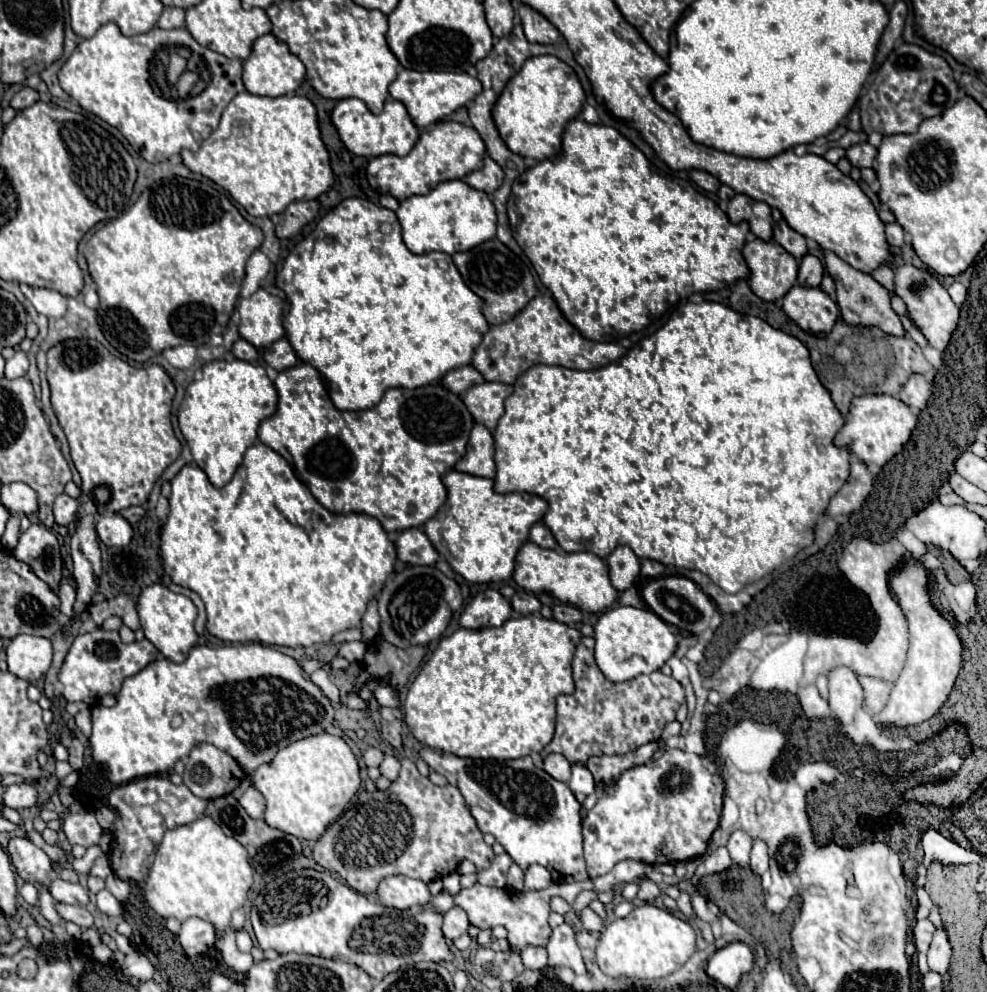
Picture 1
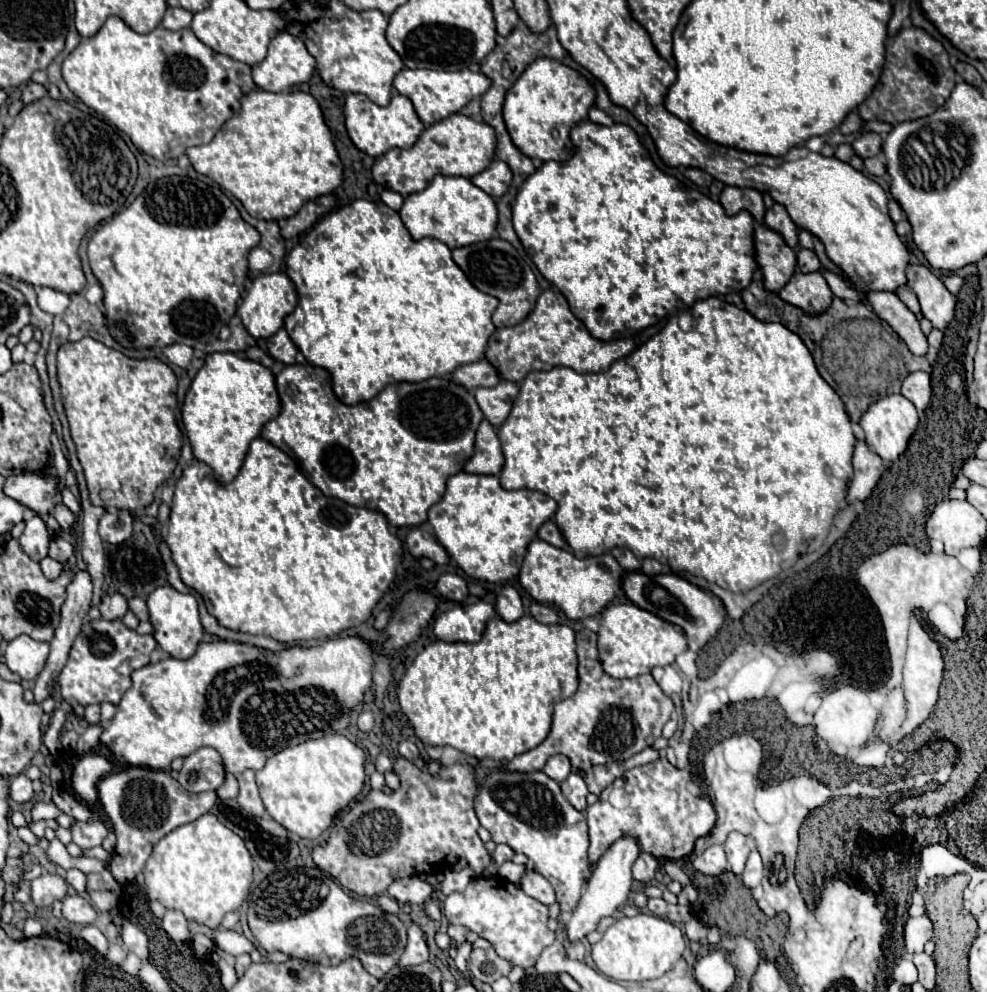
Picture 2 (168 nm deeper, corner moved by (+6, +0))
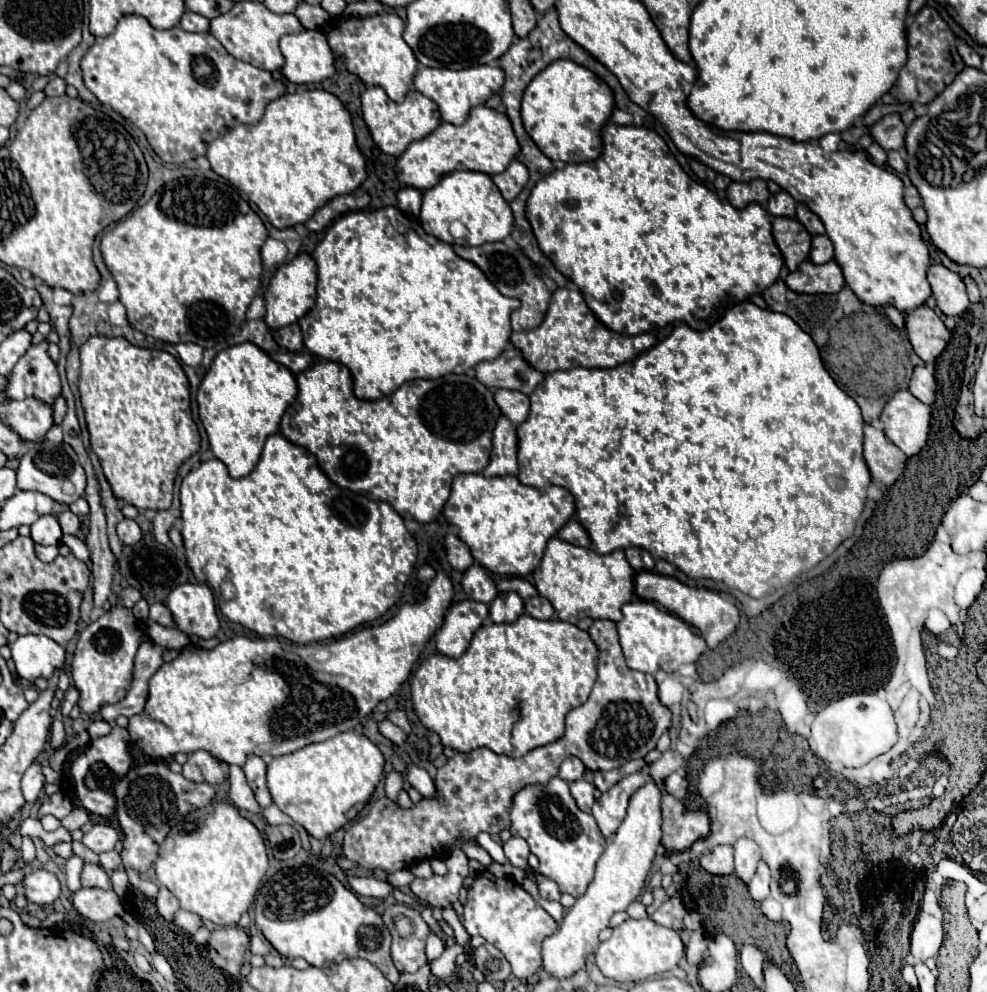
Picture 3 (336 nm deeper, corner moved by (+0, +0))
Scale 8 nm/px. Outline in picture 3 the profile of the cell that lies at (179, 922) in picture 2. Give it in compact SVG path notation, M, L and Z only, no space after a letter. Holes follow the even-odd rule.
M159 886L159 894L157 894L157 910L165 920L171 920L173 914L179 910L179 900L163 886Z

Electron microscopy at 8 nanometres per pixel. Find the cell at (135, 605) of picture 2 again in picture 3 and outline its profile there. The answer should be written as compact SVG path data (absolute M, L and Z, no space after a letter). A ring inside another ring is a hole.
M161 602L151 604L151 610L149 610L149 620L157 622L157 624L161 624L161 626L165 626L165 628L173 628L173 626L175 626L171 612L169 612L169 610L167 610L167 606L165 606L165 604L161 604Z

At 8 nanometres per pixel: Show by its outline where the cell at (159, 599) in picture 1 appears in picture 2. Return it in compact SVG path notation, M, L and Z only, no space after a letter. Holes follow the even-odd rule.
M167 584L167 586L155 588L147 596L145 602L149 608L149 622L153 626L153 638L159 644L159 648L177 660L191 658L193 650L197 648L199 640L203 638L203 626L199 622L199 610L197 610L195 596L181 594L173 586Z

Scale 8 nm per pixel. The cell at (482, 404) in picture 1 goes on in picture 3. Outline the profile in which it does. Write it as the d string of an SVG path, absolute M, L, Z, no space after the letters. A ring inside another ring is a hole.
M497 390L495 402L499 402L499 408L515 426L519 426L529 416L529 398L521 392Z

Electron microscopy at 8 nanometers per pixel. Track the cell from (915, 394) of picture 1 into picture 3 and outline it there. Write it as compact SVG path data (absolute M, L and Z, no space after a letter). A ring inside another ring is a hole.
M915 366L911 382L909 382L909 392L919 398L925 404L931 404L935 400L935 378L933 372L929 372L925 366Z

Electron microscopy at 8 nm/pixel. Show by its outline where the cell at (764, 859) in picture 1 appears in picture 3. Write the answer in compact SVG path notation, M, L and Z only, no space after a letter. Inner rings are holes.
M759 862L759 868L757 868L757 874L755 878L751 880L749 884L749 894L753 900L761 902L769 896L769 884L771 884L771 872L769 872L769 866L765 862Z

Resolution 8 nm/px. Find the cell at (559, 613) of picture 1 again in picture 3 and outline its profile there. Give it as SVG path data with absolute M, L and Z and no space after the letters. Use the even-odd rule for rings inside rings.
M533 596L533 598L525 600L525 612L533 618L539 618L539 620L549 620L555 616L551 602L547 602L543 596Z

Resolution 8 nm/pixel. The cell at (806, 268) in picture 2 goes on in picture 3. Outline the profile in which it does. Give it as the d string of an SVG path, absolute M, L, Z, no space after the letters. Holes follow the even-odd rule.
M813 236L813 250L811 250L811 262L815 264L823 264L833 260L835 250L833 250L833 242L829 240L829 236Z

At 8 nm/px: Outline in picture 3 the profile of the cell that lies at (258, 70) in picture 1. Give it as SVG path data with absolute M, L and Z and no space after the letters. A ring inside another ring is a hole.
M303 30L283 36L281 52L285 56L281 72L293 84L321 82L335 74L333 50L321 30Z

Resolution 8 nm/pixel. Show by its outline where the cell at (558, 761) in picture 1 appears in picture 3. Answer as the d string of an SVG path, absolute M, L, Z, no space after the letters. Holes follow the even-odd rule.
M571 756L571 758L567 758L567 760L561 764L561 768L559 768L559 778L567 780L567 782L575 782L575 780L581 780L581 778L583 778L583 772L585 772L585 764L583 764L579 758Z

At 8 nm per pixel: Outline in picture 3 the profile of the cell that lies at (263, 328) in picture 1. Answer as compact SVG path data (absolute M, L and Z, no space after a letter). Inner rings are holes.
M301 252L289 264L279 266L277 274L273 276L273 280L267 288L267 294L265 294L265 300L267 300L265 322L271 328L289 326L289 324L297 322L301 316L305 316L315 306L315 298L317 298L315 288L317 288L317 264L311 254Z

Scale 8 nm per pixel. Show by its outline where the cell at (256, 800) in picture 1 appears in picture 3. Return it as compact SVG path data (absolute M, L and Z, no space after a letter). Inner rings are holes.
M249 754L245 764L243 764L243 772L245 772L245 778L255 794L255 800L259 802L261 808L267 808L273 800L271 800L271 794L267 790L267 780L265 780L265 772L267 772L267 762L261 758L261 756L255 756L255 754Z

